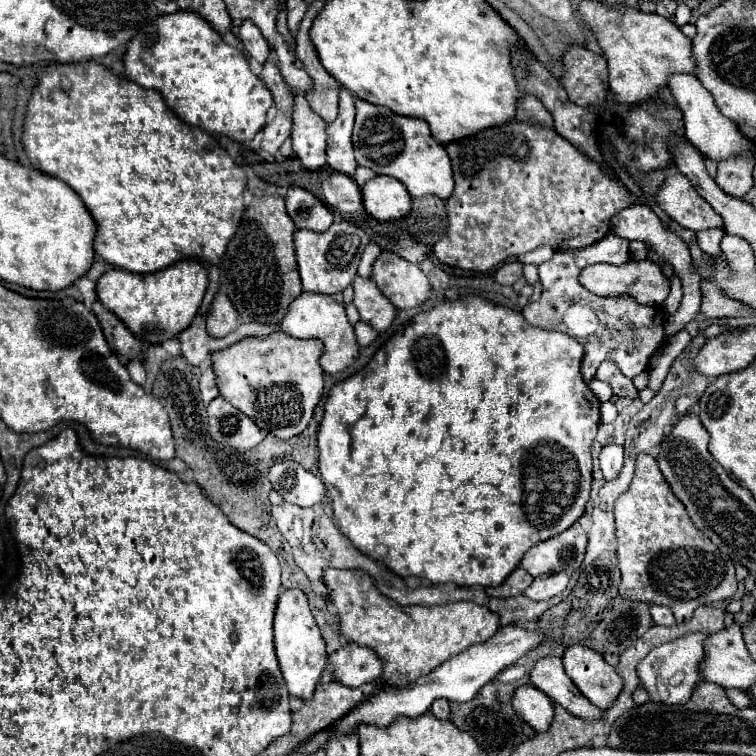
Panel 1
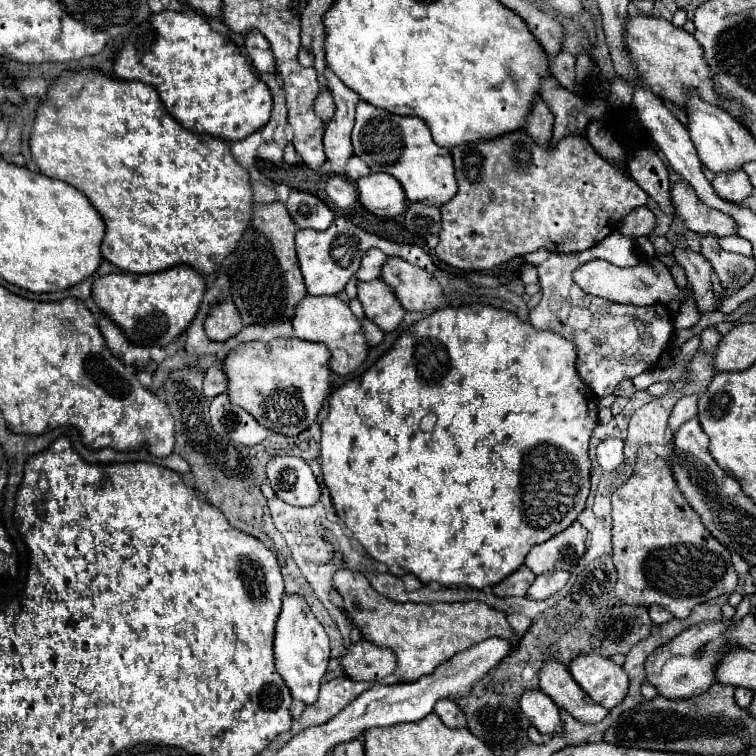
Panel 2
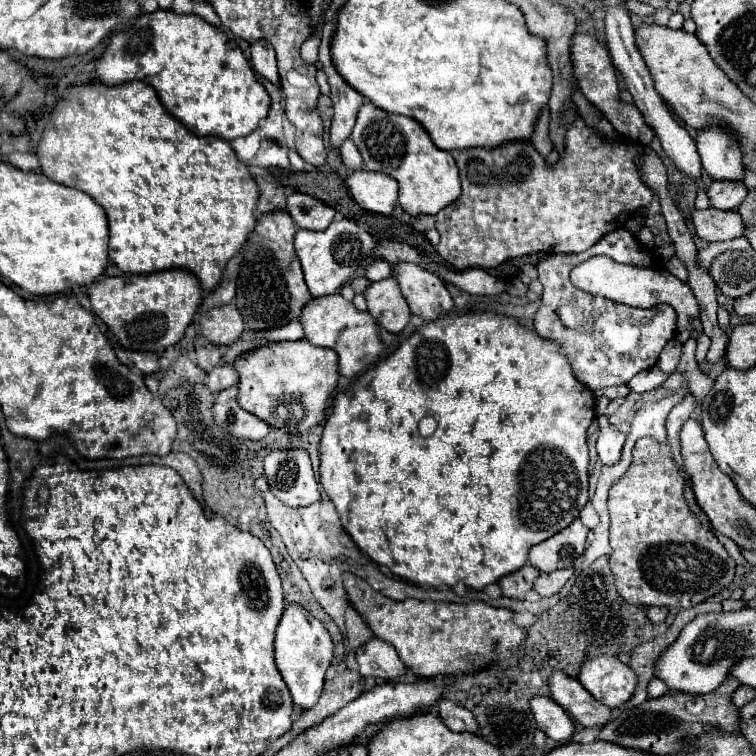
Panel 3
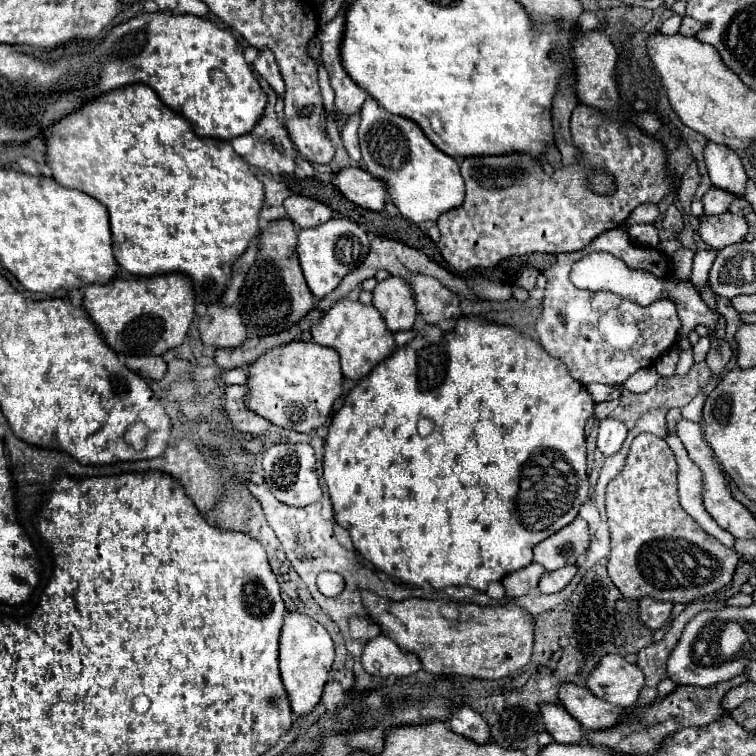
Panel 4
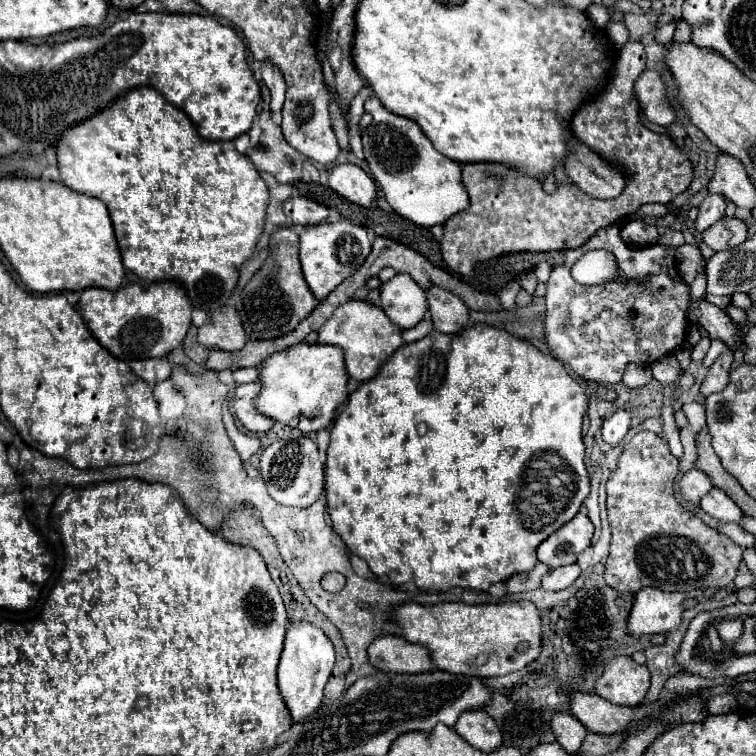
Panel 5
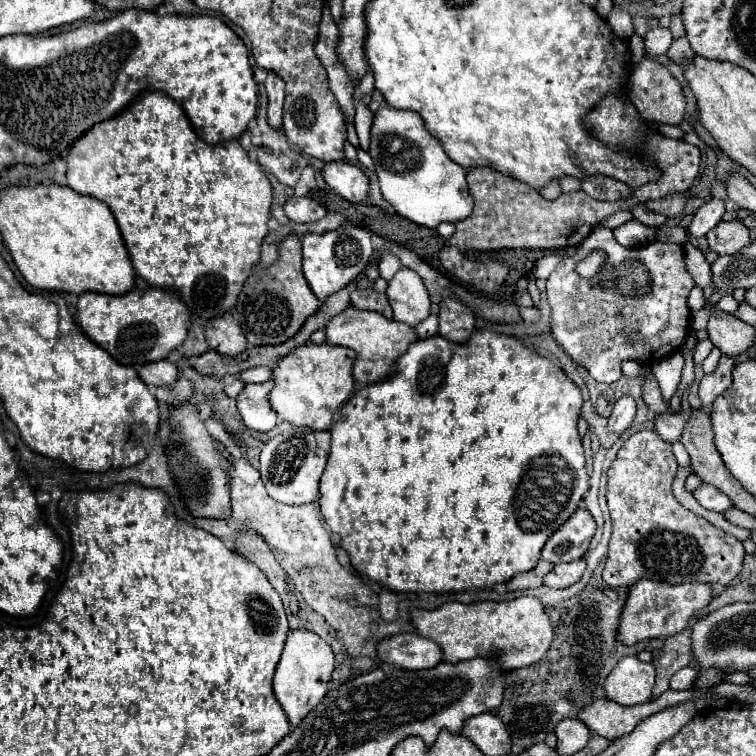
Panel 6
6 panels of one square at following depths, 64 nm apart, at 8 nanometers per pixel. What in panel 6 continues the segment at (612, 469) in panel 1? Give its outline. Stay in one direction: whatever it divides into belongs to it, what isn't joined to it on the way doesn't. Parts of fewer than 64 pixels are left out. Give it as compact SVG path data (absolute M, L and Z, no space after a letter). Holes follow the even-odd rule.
M632 396L618 398L614 402L614 410L612 410L610 418L608 418L608 428L612 432L622 434L630 426L630 422L634 420L634 414L636 414L636 402L634 402L634 398Z

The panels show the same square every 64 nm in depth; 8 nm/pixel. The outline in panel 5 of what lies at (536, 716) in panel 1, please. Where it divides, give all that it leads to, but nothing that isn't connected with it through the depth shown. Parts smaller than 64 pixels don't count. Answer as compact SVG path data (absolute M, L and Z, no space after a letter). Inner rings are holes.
M572 714L556 716L556 720L552 720L552 732L556 736L556 742L570 754L576 754L580 750L586 736L586 728Z

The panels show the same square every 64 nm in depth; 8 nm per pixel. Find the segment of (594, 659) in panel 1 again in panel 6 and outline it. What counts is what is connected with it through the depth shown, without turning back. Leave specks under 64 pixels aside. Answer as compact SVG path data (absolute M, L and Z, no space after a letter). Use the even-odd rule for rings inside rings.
M630 656L618 662L610 672L604 690L606 696L622 706L636 706L652 700L656 670L652 662L642 662L638 656Z

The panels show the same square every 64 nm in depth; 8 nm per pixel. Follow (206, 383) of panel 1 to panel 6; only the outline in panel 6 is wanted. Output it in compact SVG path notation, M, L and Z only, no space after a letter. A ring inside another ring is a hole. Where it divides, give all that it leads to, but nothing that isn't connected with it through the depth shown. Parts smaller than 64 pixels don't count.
M258 366L248 372L242 372L240 378L246 382L266 382L270 380L270 374L272 374L272 366Z

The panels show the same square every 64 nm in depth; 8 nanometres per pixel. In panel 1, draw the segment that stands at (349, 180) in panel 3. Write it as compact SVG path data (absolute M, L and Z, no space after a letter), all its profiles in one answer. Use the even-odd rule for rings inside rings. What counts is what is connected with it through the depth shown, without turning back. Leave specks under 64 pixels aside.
M374 176L362 186L364 208L378 220L398 220L412 210L408 190L392 176Z

